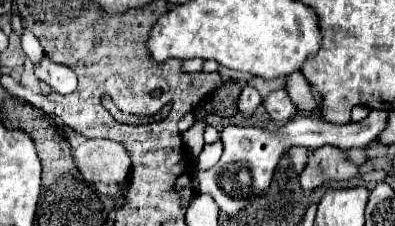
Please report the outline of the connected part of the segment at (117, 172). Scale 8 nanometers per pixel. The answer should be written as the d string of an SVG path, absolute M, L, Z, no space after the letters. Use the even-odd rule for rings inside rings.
M86 139L74 149L74 161L84 181L96 185L120 185L128 177L130 157L122 143L110 139Z

